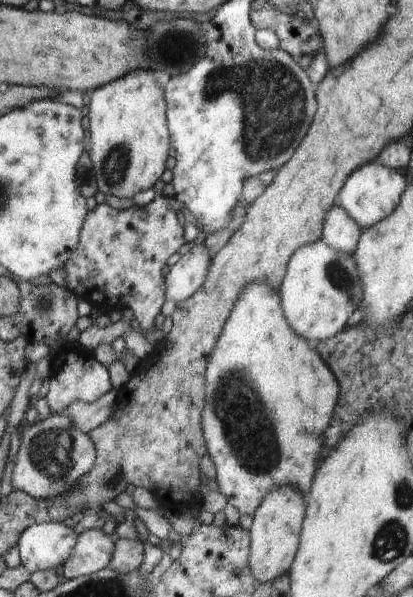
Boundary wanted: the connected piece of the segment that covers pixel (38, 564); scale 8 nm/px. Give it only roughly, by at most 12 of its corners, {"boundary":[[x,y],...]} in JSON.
{"boundary":[[62,522],[32,524],[16,544],[30,573],[59,571],[77,544]]}

